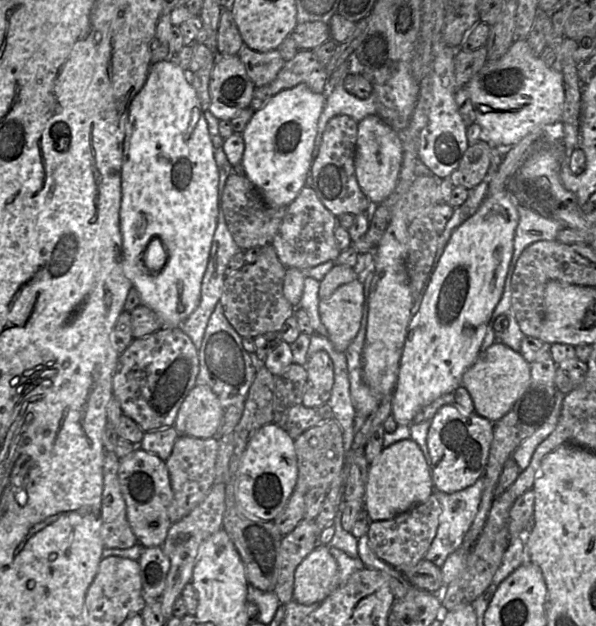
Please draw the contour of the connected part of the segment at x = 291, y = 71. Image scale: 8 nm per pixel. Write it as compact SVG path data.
M299 50L289 61L286 61L276 78L267 85L255 87L250 108L254 111L264 106L269 99L282 90L292 88L300 83L305 83L315 93L323 93L328 80L326 65L322 65L314 55L312 50Z

